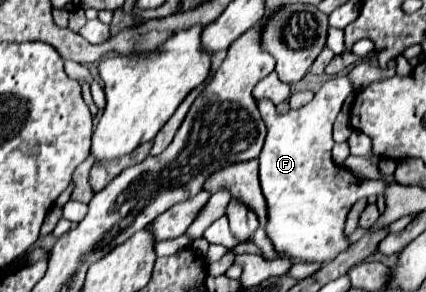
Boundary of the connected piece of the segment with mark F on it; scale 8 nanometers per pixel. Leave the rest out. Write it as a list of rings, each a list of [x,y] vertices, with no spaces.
[[[336,76],[336,78],[328,80],[320,88],[320,92],[316,92],[312,102],[300,110],[290,110],[288,114],[278,116],[276,106],[270,100],[258,102],[258,110],[268,128],[266,142],[264,142],[264,148],[258,158],[260,160],[260,186],[262,186],[262,194],[264,194],[266,206],[268,206],[268,222],[264,226],[264,232],[270,238],[276,252],[288,254],[294,260],[302,260],[302,262],[334,260],[336,254],[340,254],[342,250],[348,248],[348,242],[342,236],[342,232],[344,232],[346,214],[350,212],[352,204],[360,198],[370,195],[384,196],[385,194],[385,182],[374,182],[374,180],[364,180],[364,178],[358,180],[348,168],[336,166],[330,156],[330,150],[334,146],[332,124],[344,104],[344,100],[350,96],[350,92],[352,92],[350,78]]]

